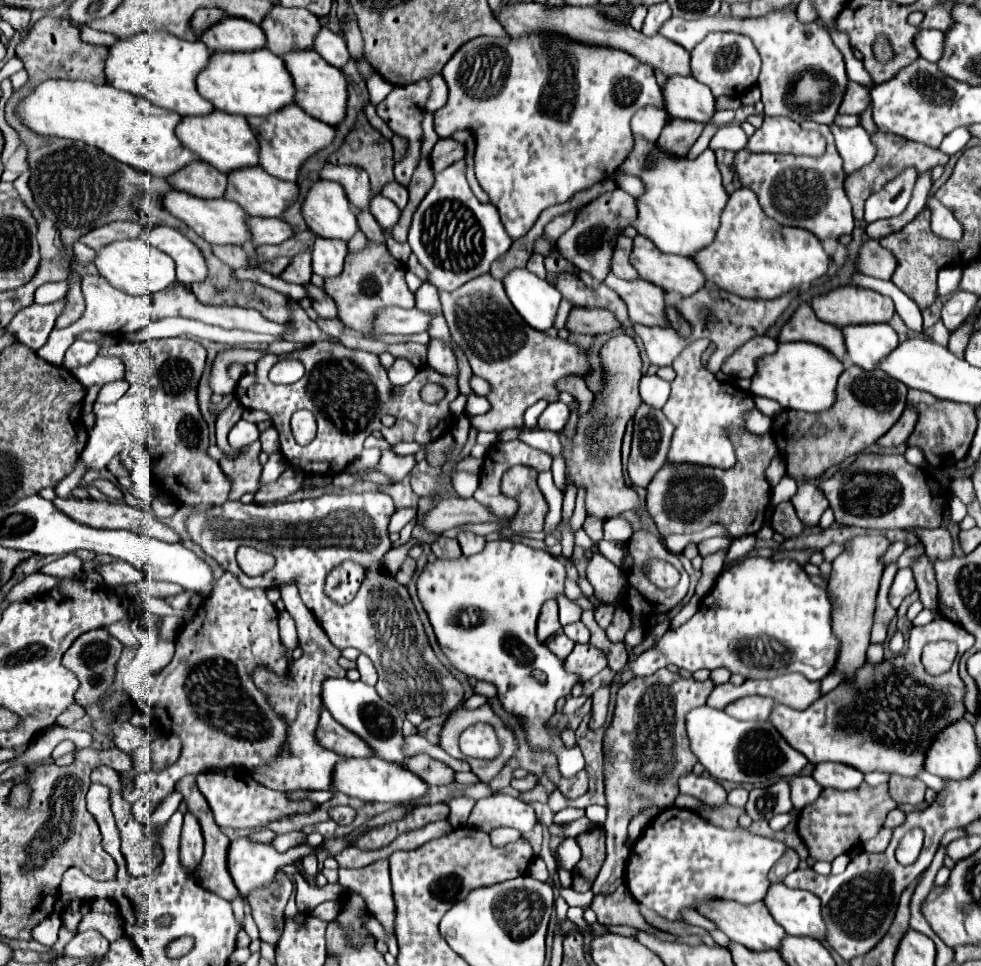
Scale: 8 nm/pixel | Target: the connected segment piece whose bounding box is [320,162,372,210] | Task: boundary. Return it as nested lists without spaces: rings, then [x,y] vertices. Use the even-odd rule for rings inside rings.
[[[326,162],[320,170],[320,178],[338,182],[344,188],[344,192],[354,208],[368,210],[368,204],[372,200],[372,192],[370,192],[368,174],[362,168]]]

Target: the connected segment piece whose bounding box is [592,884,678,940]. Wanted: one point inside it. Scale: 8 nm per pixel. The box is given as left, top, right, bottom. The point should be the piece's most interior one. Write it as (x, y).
(618, 908)

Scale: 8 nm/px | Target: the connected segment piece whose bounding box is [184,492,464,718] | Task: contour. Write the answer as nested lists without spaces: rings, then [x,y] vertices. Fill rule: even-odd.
[[[384,492],[350,496],[324,494],[312,500],[278,504],[226,502],[222,506],[210,506],[202,512],[192,512],[184,524],[190,538],[210,558],[214,558],[222,570],[232,572],[244,588],[266,590],[288,580],[296,580],[302,602],[316,616],[330,642],[338,648],[352,646],[374,662],[378,672],[376,692],[382,700],[402,712],[420,712],[426,718],[450,714],[462,704],[462,684],[456,682],[434,656],[406,586],[396,584],[396,580],[386,576],[378,566],[382,556],[390,550],[386,526],[392,512],[392,498]],[[240,546],[254,546],[270,552],[276,564],[262,576],[250,578],[236,562],[236,550]],[[344,560],[354,560],[366,566],[368,578],[350,604],[338,606],[324,594],[324,578]]]

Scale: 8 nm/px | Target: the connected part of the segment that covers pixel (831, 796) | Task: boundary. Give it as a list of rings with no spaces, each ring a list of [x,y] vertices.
[[[862,782],[854,790],[822,790],[816,802],[802,808],[796,830],[814,860],[832,862],[836,856],[848,854],[854,846],[874,838],[882,830],[888,812],[898,806],[888,794],[888,784],[868,786]]]

